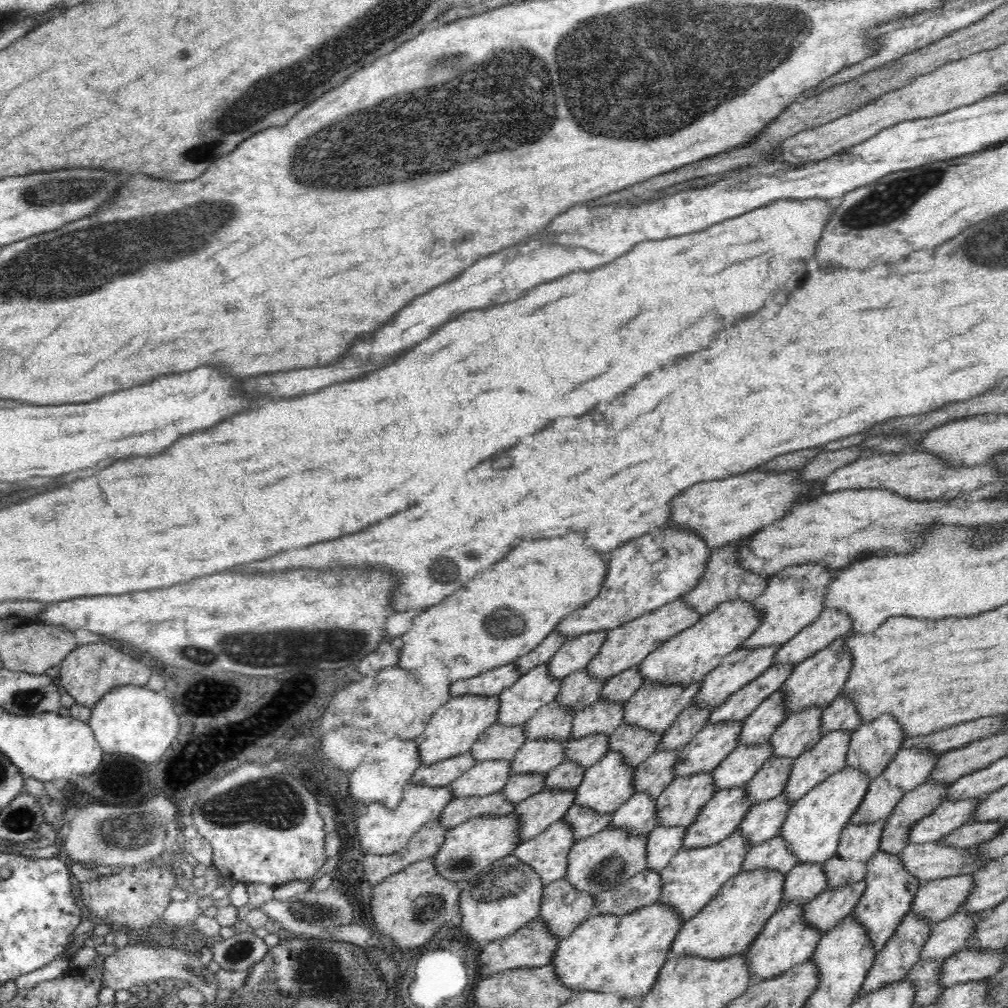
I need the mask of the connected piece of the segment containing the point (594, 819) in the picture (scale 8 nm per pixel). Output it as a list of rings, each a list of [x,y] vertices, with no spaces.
[[[572,805],[561,820],[569,822],[576,829],[576,839],[592,836],[608,827],[612,813],[598,813],[591,808]]]

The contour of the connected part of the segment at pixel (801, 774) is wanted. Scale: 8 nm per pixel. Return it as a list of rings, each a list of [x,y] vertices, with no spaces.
[[[834,729],[824,733],[810,750],[794,760],[788,784],[782,790],[782,795],[788,797],[790,804],[794,804],[817,784],[846,767],[853,731]]]

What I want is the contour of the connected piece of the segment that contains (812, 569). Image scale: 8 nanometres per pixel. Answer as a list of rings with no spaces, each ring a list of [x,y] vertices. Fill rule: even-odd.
[[[821,562],[790,565],[771,575],[765,591],[752,600],[761,613],[765,614],[760,627],[741,646],[755,649],[771,644],[782,645],[797,632],[813,624],[825,610],[825,595],[834,579],[829,565]]]

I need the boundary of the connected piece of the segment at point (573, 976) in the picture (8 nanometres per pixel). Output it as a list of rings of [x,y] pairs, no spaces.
[[[664,902],[646,905],[622,916],[617,913],[593,916],[579,924],[566,938],[559,940],[556,958],[552,964],[556,966],[557,977],[574,992],[590,990],[643,998],[658,981],[661,969],[670,958],[674,939],[685,921],[676,909]]]

